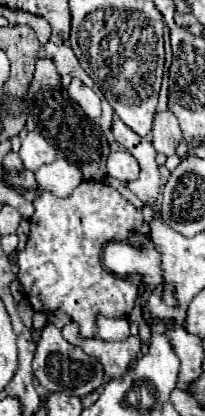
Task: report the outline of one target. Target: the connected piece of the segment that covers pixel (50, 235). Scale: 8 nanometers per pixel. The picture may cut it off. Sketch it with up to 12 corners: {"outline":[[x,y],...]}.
{"outline":[[85,180],[39,192],[17,276],[35,312],[63,310],[83,336],[125,318],[133,278],[105,270],[107,242],[143,214]]}

